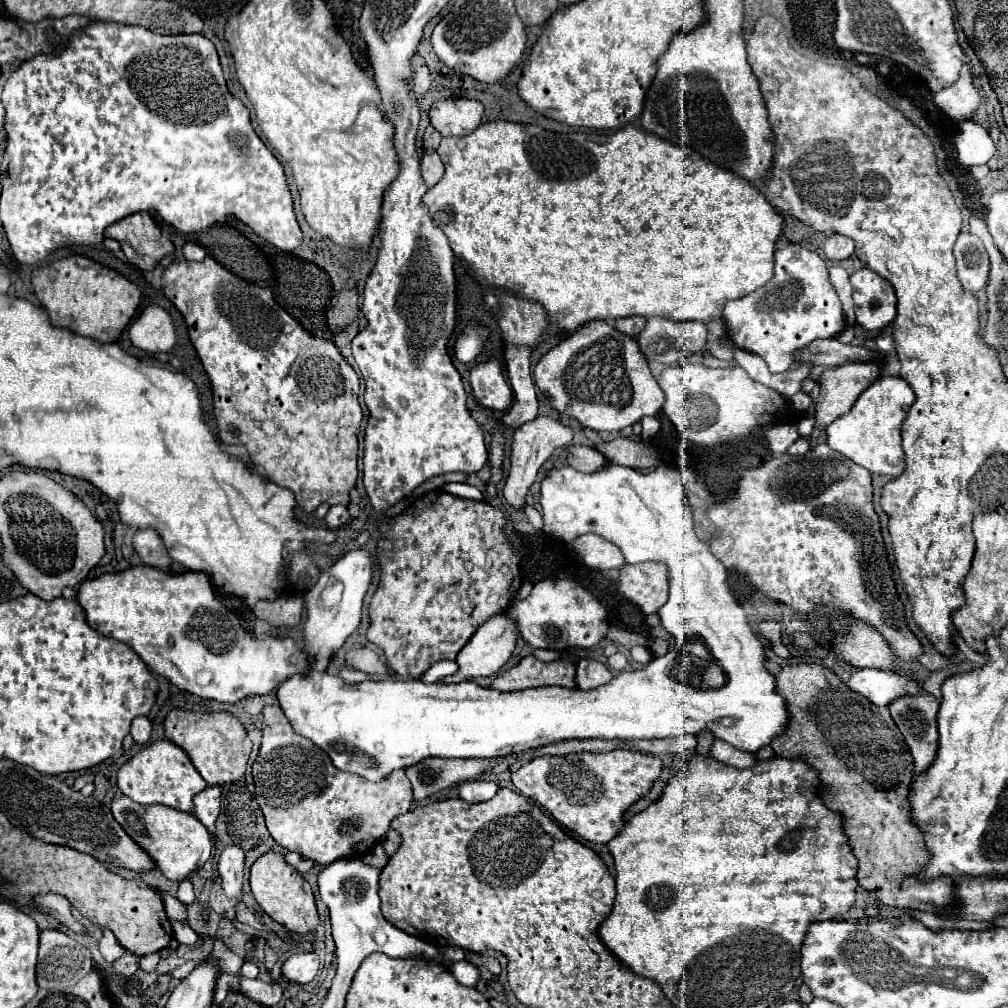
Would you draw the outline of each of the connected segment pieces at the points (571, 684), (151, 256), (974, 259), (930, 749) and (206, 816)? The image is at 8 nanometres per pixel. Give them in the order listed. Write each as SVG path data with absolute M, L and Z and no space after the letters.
M526 656L516 666L496 676L490 688L502 690L502 692L526 690L526 688L538 688L538 686L576 688L574 674L576 674L576 666L572 662L564 662L564 660L542 662L542 660L536 660L534 656Z
M136 212L136 214L126 216L122 222L118 220L110 228L106 228L104 236L112 238L112 240L118 240L120 246L122 246L122 252L128 258L128 262L138 266L140 270L152 270L166 254L170 254L174 250L174 244L168 238L162 236L160 228L156 226L156 222L150 218L148 212Z
M960 232L954 246L954 256L956 256L960 284L968 292L974 294L980 292L988 282L988 270L990 270L990 260L984 244L976 236Z
M926 692L926 696L896 700L888 710L914 758L914 776L918 776L918 772L924 774L926 768L932 766L938 750L936 714L940 702Z
M208 786L194 796L194 814L210 832L214 832L218 812L220 812L220 786Z

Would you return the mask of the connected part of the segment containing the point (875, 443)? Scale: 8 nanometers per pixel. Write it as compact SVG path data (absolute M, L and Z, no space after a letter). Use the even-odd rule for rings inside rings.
M880 376L868 390L860 394L848 414L834 420L828 428L828 446L860 464L872 474L898 476L904 472L904 452L900 446L902 424L914 402L912 388L900 376Z

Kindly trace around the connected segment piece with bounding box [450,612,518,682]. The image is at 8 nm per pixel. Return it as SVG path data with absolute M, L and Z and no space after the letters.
M506 612L494 616L494 620L486 622L482 628L478 628L478 632L460 650L460 654L456 658L458 672L454 676L450 676L450 682L474 680L474 678L480 678L480 676L492 676L492 674L496 674L510 660L514 644L516 644L516 638L518 638L518 632L516 632L514 624L508 620Z

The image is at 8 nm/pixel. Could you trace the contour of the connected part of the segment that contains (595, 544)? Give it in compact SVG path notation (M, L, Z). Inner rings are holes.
M598 534L580 536L578 540L570 542L570 548L590 568L604 570L604 568L622 568L626 564L620 548L616 548L612 542L604 540Z

